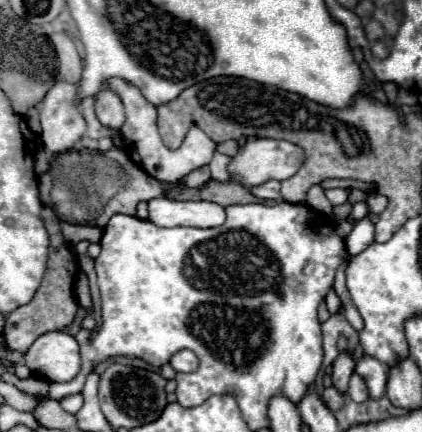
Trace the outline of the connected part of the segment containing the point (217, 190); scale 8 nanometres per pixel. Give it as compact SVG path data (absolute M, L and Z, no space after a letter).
M211 180L201 190L189 190L183 186L175 186L175 188L171 188L171 192L167 192L167 196L175 198L175 200L209 200L209 202L215 202L223 208L233 206L233 204L251 204L251 202L273 204L273 200L261 200L261 198L253 196L247 188L243 188L231 180L229 182Z

